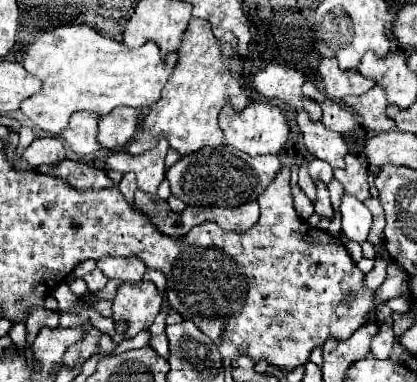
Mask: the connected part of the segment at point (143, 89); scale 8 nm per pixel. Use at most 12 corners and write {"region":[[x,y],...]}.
{"region":[[84,24],[44,32],[22,112],[58,136],[78,110],[152,106],[178,56]]}

